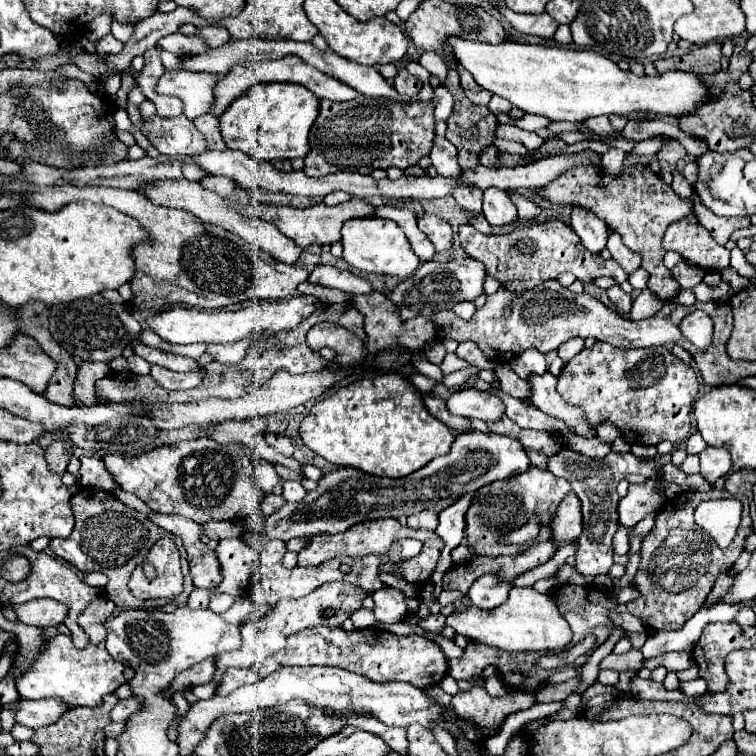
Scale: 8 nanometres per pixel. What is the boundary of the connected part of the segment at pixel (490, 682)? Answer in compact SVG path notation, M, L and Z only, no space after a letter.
M497 675L488 677L485 680L484 687L490 696L502 697L508 693L507 688L503 686L503 683L499 680Z

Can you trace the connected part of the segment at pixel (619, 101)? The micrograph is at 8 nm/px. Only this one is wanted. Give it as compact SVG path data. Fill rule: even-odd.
M457 36L447 40L457 64L469 70L475 82L509 100L513 106L527 114L547 116L549 120L581 122L593 116L629 114L629 112L655 112L671 114L675 118L695 112L709 102L705 84L697 74L689 72L665 72L657 78L637 78L633 72L623 72L609 58L593 50L571 50L557 46L535 46L519 42L503 42L497 46L485 42L471 42Z

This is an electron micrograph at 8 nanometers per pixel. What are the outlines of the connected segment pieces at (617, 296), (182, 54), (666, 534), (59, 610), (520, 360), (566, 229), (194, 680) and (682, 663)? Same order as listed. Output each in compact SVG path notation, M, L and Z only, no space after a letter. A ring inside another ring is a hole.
M617 284L615 286L611 286L611 288L607 288L607 296L609 296L609 300L621 310L621 312L629 312L631 310L631 302L633 302L633 298L629 296L629 294L625 294Z
M181 32L169 34L165 38L159 40L159 46L179 58L187 58L187 56L195 56L195 54L203 54L207 50L205 40L199 34L193 36L185 36Z
M681 492L673 500L669 500L655 516L655 528L649 536L645 536L641 546L641 566L633 578L635 588L639 590L639 598L627 602L627 608L633 616L641 618L645 626L655 630L677 630L701 608L705 596L711 592L719 574L729 572L743 552L745 536L751 532L751 518L749 518L749 501L742 497L743 511L741 524L737 528L737 536L729 548L719 548L713 538L705 530L701 530L695 520L693 512L705 498L711 498L709 492ZM661 602L667 602L661 606ZM683 604L683 606L679 606ZM687 616L687 618L685 618Z
M37 598L31 602L25 602L21 606L13 608L19 622L29 624L29 626L39 626L39 628L47 628L47 626L57 626L65 620L67 610L65 604L57 602L57 600L49 600L49 598Z
M529 348L521 356L515 356L511 360L511 368L523 380L527 380L531 374L545 374L547 372L545 354L537 352L535 348Z
M549 220L537 226L519 226L511 234L505 236L485 236L477 234L473 244L465 246L465 252L473 258L485 264L485 272L493 278L497 278L507 290L521 294L525 290L531 290L545 280L557 278L563 272L575 274L577 280L591 282L599 276L609 276L617 284L625 280L623 270L613 260L603 260L599 254L585 252L579 236L573 232L571 226L565 226L559 220Z
M215 658L203 660L201 664L195 664L193 668L181 672L181 674L173 680L173 684L171 684L171 694L179 692L179 690L185 688L185 686L197 686L197 684L205 684L205 682L209 682L209 680L213 678L215 670L217 670L215 664L213 664L213 660L215 660Z
M667 652L667 654L655 656L655 658L647 658L643 662L643 666L649 670L653 670L657 666L665 666L667 670L679 672L679 670L687 670L693 666L693 656L689 652Z

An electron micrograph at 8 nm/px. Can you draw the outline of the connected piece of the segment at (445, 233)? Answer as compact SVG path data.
M425 214L425 216L419 216L417 222L419 222L419 230L427 234L427 238L435 244L437 252L445 252L453 246L451 226L447 220L443 220L435 214Z

